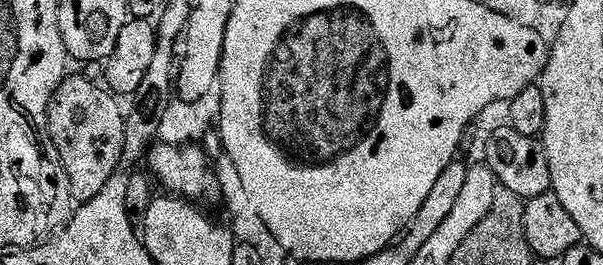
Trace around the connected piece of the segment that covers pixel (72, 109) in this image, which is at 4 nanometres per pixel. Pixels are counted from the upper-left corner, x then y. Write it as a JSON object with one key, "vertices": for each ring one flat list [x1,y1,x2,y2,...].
{"vertices":[[80,76,64,78,51,97,47,109,47,135,61,156,76,203,93,200,93,196,111,182,110,176,121,160,122,145,125,144,125,110,115,102,118,102,116,95,110,90]]}

